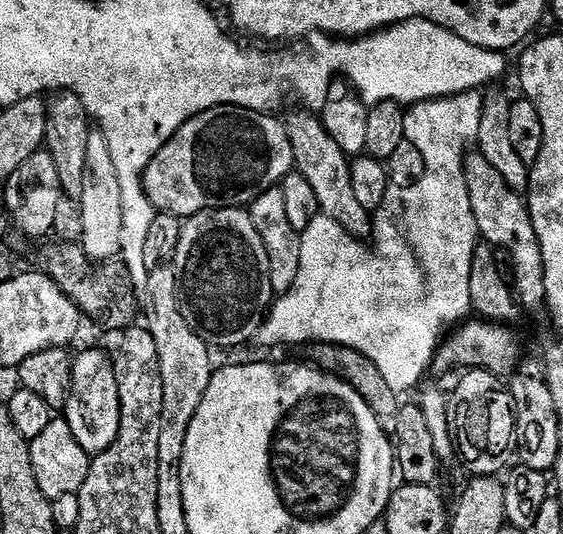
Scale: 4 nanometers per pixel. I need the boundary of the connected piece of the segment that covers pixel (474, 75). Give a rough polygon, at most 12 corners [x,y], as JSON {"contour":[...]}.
{"contour":[[427,19],[356,41],[307,36],[309,110],[350,75],[367,105],[478,93],[507,56]]}

